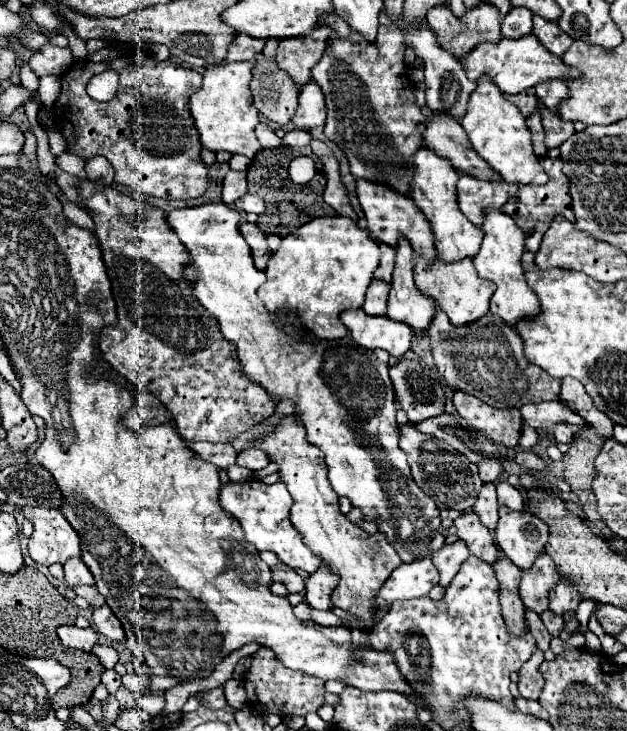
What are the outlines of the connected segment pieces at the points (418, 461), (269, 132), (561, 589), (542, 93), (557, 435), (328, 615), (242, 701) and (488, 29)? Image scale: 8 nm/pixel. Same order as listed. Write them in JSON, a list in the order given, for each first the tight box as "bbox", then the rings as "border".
[{"bbox":[400,421,482,509],"border":[[[410,421],[400,425],[400,449],[406,453],[408,465],[412,469],[414,481],[422,491],[434,499],[438,509],[470,509],[480,493],[482,479],[478,477],[478,467],[470,463],[464,455],[448,451],[446,443],[434,435],[420,433]]]},{"bbox":[255,125,282,149],"border":[[[257,125],[255,135],[263,149],[273,149],[282,145],[282,140],[278,139],[275,132],[266,125]]]},{"bbox":[550,579,580,615],"border":[[[560,579],[560,583],[554,587],[552,595],[550,595],[550,609],[558,615],[562,615],[564,611],[576,611],[580,603],[580,593],[578,589],[568,583],[566,579]]]},{"bbox":[536,81,568,113],"border":[[[548,81],[536,87],[536,95],[544,103],[544,107],[558,113],[560,101],[568,99],[568,85],[564,81]]]},{"bbox":[554,423,572,443],"border":[[[558,423],[558,425],[554,427],[554,439],[556,439],[556,443],[570,443],[570,441],[572,441],[570,425],[566,425],[566,423]]]},{"bbox":[312,611,342,627],"border":[[[312,611],[312,621],[314,623],[320,623],[322,627],[330,627],[330,625],[342,623],[332,611]]]},{"bbox":[222,679,248,709],"border":[[[230,679],[222,687],[224,687],[224,697],[226,697],[226,701],[232,709],[244,709],[246,707],[246,703],[248,703],[246,701],[246,691],[244,691],[240,681]]]},{"bbox":[428,3,502,59],"border":[[[480,3],[478,7],[470,9],[464,15],[464,19],[456,19],[446,5],[434,7],[432,11],[428,11],[428,27],[436,33],[440,47],[454,53],[458,59],[464,59],[464,55],[468,55],[468,51],[472,51],[478,43],[498,43],[502,37],[500,23],[502,23],[500,11],[488,3]]]}]

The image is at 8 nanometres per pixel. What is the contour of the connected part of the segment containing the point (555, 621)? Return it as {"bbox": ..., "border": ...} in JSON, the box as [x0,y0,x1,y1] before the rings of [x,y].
{"bbox":[540,611,564,637],"border":[[[546,611],[540,617],[542,617],[542,621],[544,621],[544,625],[546,625],[546,629],[550,631],[552,637],[558,637],[562,633],[562,629],[564,629],[564,619],[562,617],[554,615],[552,611]]]}

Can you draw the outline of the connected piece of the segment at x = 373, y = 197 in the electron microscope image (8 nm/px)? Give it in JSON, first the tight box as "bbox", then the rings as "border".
{"bbox":[356,181,434,265],"border":[[[358,181],[356,183],[356,193],[358,193],[358,201],[366,213],[368,219],[368,229],[370,233],[390,245],[396,247],[400,237],[404,237],[416,253],[420,253],[426,259],[426,265],[432,265],[434,259],[434,243],[432,243],[432,229],[428,227],[428,221],[424,219],[424,213],[418,211],[418,207],[412,203],[410,197],[400,195],[400,193],[392,193],[392,189],[376,185],[376,183],[368,183],[368,181]]]}

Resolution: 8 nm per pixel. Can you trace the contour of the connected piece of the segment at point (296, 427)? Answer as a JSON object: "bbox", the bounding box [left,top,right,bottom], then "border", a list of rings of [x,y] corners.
{"bbox":[254,415,402,631],"border":[[[294,415],[282,419],[282,423],[264,439],[254,443],[258,449],[268,451],[270,461],[278,463],[280,479],[288,485],[294,499],[292,523],[302,533],[304,543],[322,557],[322,563],[332,567],[340,575],[340,585],[332,593],[334,607],[340,607],[356,615],[364,631],[376,625],[376,615],[372,615],[372,599],[380,591],[380,583],[402,563],[392,545],[384,539],[384,533],[366,533],[364,529],[352,525],[338,509],[338,495],[332,491],[322,453],[306,441],[306,429]]]}

